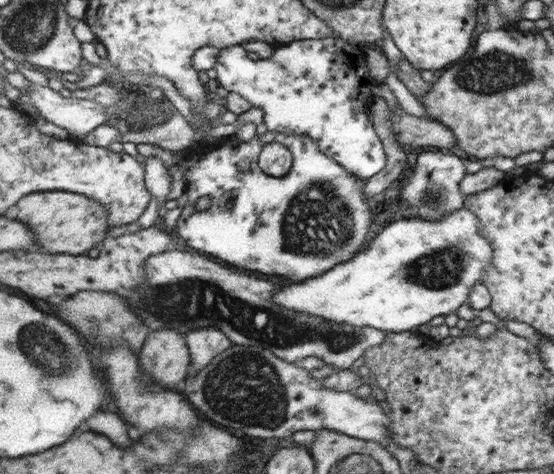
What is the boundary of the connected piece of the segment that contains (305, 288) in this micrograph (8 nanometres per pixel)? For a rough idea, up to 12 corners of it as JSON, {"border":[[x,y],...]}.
{"border":[[476,214],[397,218],[272,300],[325,323],[414,331],[492,263]]}

